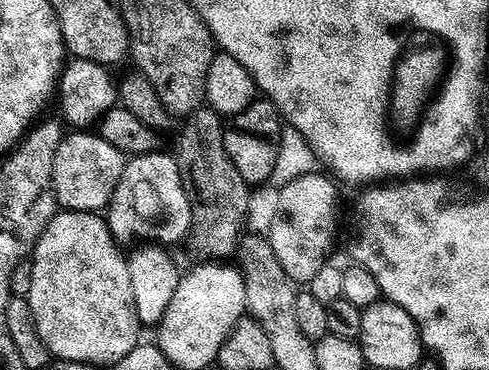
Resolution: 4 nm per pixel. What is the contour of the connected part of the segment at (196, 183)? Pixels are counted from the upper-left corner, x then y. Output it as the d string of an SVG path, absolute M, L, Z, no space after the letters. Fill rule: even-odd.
M199 107L185 118L186 126L182 129L182 134L178 137L178 153L176 160L178 168L181 169L183 178L188 182L192 190L192 217L196 222L196 233L202 238L198 241L199 258L202 259L230 259L235 256L238 242L243 236L242 220L246 217L246 212L250 209L251 186L246 184L246 180L232 167L232 159L228 159L228 151L224 151L224 128L223 118L219 117L213 109L209 107Z

